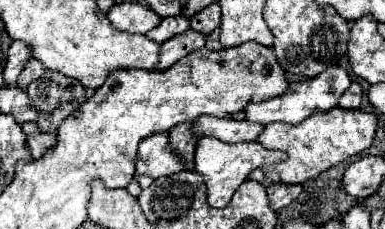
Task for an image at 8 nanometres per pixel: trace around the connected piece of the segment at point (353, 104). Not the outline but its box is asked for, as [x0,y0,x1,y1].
[339,82,363,108]

